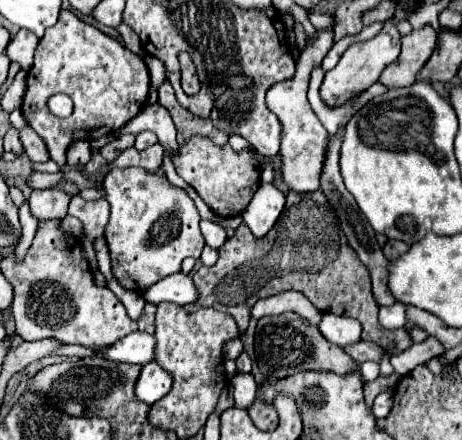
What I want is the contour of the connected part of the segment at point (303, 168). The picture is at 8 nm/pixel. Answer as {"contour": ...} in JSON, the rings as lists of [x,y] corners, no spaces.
{"contour":[[[332,28],[316,30],[314,38],[310,38],[306,42],[306,48],[300,52],[300,58],[296,60],[296,74],[294,74],[294,78],[274,84],[274,88],[270,88],[270,92],[266,94],[266,102],[268,102],[270,110],[278,116],[278,120],[282,124],[282,140],[280,140],[282,180],[288,186],[288,190],[294,190],[294,192],[300,192],[300,194],[314,192],[320,186],[318,184],[318,172],[322,168],[328,132],[320,124],[320,120],[316,118],[314,110],[310,108],[306,92],[308,92],[308,80],[310,80],[312,70],[320,66],[322,58],[332,48],[332,44],[334,44]]]}

